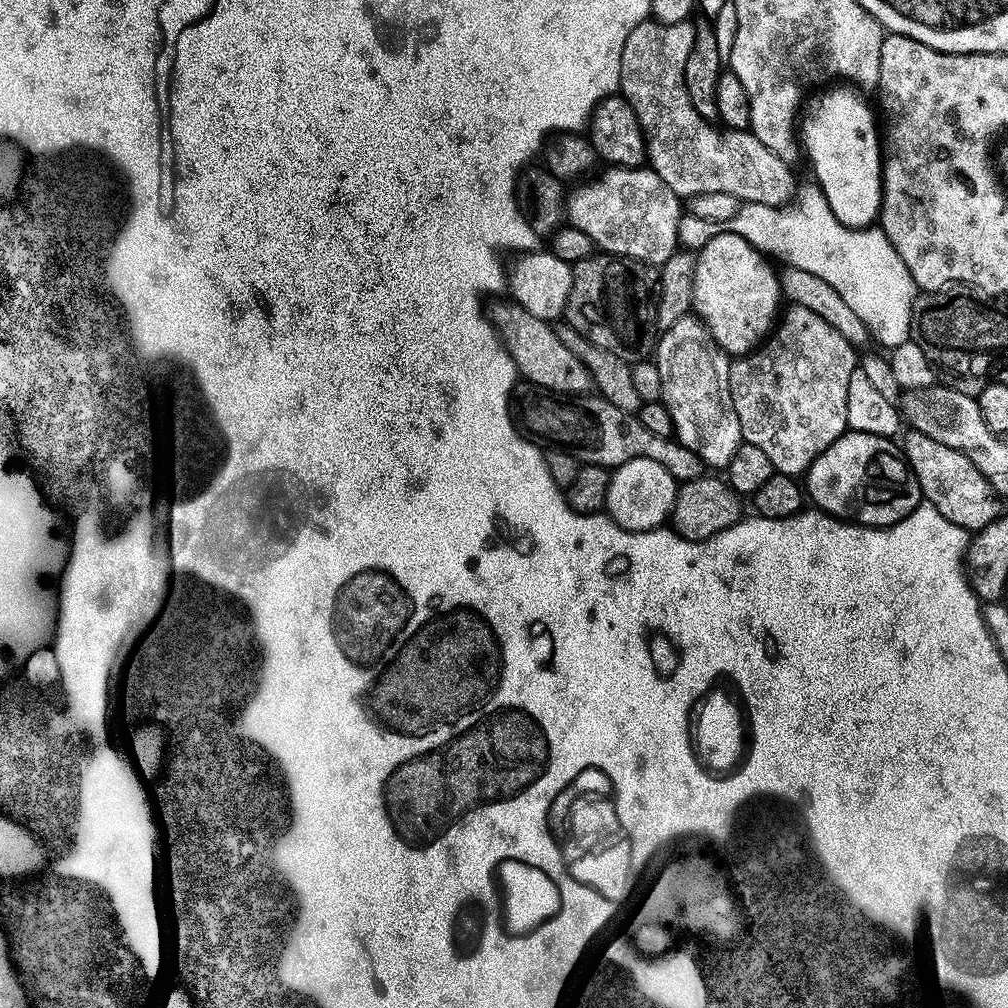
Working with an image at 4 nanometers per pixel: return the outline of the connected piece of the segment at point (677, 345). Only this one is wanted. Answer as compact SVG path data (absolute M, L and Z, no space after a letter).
M687 314L674 322L669 329L659 333L654 349L654 363L661 379L660 400L672 420L675 439L688 449L694 450L709 469L727 469L730 458L734 458L734 450L742 442L740 423L732 412L729 401L726 399L725 389L722 387L722 376L716 373L716 356L718 349L712 341L707 328L695 315Z

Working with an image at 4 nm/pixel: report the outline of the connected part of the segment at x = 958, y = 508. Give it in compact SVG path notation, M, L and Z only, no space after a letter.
M905 431L903 440L902 455L912 471L912 477L918 482L920 495L927 503L936 507L938 514L958 526L967 528L972 534L979 532L1001 515L1001 501L989 486L988 480L974 466L974 462L966 458L966 454L950 446L942 446L942 442L934 442L934 438L926 438L926 434L921 432Z

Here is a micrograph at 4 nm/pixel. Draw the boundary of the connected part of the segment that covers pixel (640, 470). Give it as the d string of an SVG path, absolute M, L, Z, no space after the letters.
M634 458L611 471L604 508L609 519L631 532L659 529L669 519L678 482L656 459Z

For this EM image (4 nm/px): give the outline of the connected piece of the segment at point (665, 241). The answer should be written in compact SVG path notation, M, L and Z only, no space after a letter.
M608 166L604 170L605 172L600 176L600 181L593 188L580 188L573 200L571 197L566 208L571 227L588 235L595 247L605 253L613 256L629 256L647 264L661 266L678 251L676 235L680 232L681 197L676 196L674 190L670 190L670 186L666 186L666 182L662 182L662 178L658 178L658 174L652 171L651 167Z

